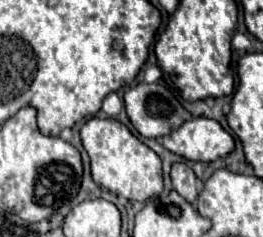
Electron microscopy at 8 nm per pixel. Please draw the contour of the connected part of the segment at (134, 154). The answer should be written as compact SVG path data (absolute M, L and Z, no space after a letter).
M89 118L81 128L81 140L91 158L93 180L99 186L109 188L117 196L139 202L145 202L161 194L163 172L159 156L149 146L145 146L137 136L133 136L125 124L121 124L115 118Z

